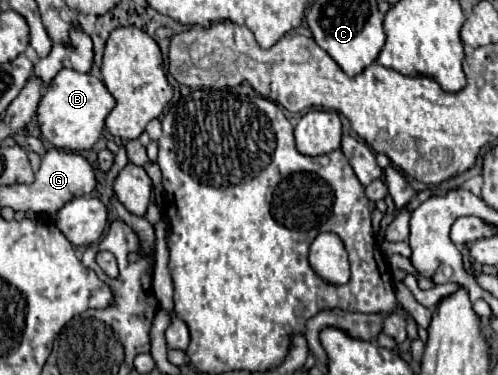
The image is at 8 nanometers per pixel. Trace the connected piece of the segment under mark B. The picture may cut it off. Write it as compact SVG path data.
M63 68L53 78L47 92L43 94L37 110L37 118L41 122L43 136L55 148L79 152L79 150L89 150L99 140L105 128L105 118L113 110L113 106L115 106L115 98L109 94L103 80L91 74L81 74L81 72Z

